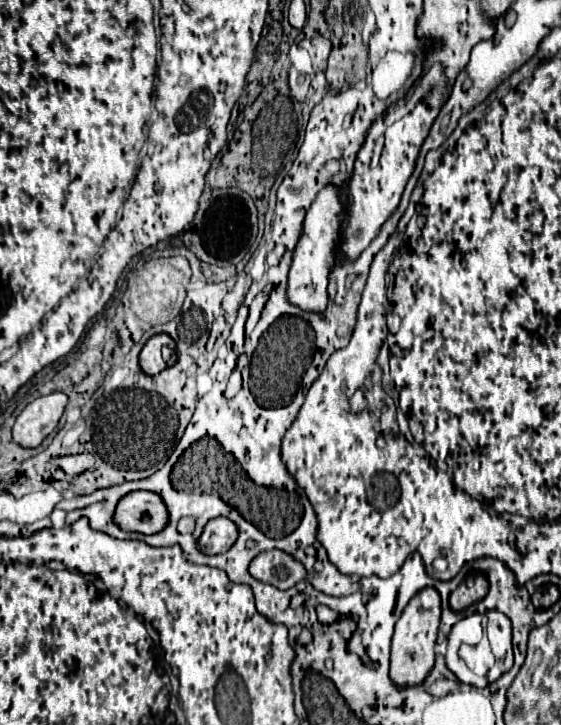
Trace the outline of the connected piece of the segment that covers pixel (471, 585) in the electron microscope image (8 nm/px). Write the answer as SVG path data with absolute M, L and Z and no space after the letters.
M476 574L472 582L462 582L452 594L450 594L450 608L454 612L460 612L468 606L472 606L474 602L482 600L488 592L488 582L482 574Z

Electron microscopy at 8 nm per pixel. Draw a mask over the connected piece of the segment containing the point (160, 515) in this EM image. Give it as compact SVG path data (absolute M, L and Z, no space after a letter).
M128 492L116 504L112 520L126 532L156 534L168 524L168 512L154 492Z

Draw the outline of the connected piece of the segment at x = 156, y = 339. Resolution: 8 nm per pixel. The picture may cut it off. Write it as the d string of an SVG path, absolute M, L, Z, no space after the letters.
M156 334L144 344L144 348L140 352L140 368L142 368L144 374L154 376L168 366L168 362L160 356L162 346L172 346L174 348L174 342L168 334Z

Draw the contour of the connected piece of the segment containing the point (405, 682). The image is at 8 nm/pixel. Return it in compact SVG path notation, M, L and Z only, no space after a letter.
M426 588L410 600L400 620L396 622L390 658L390 678L396 684L396 688L414 688L422 684L426 676L432 672L438 624L440 624L440 596L434 588Z

